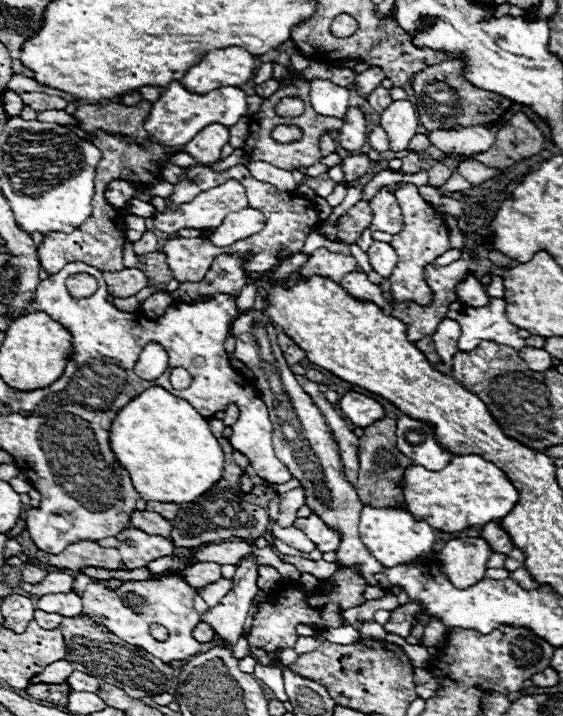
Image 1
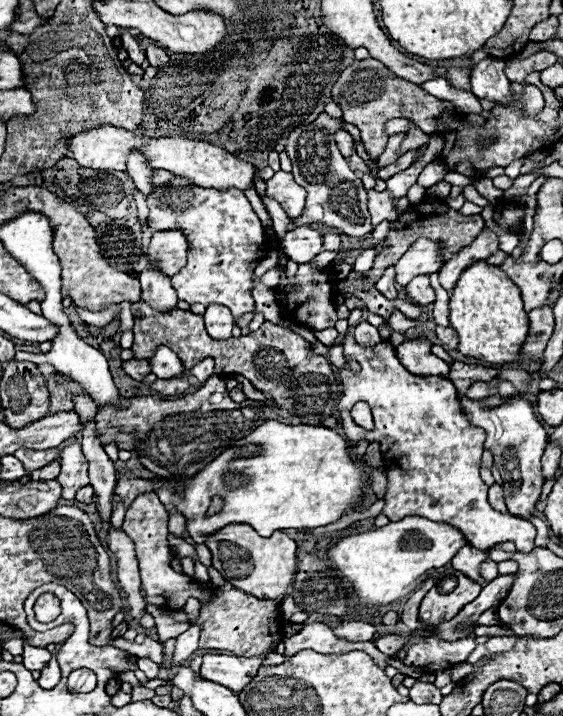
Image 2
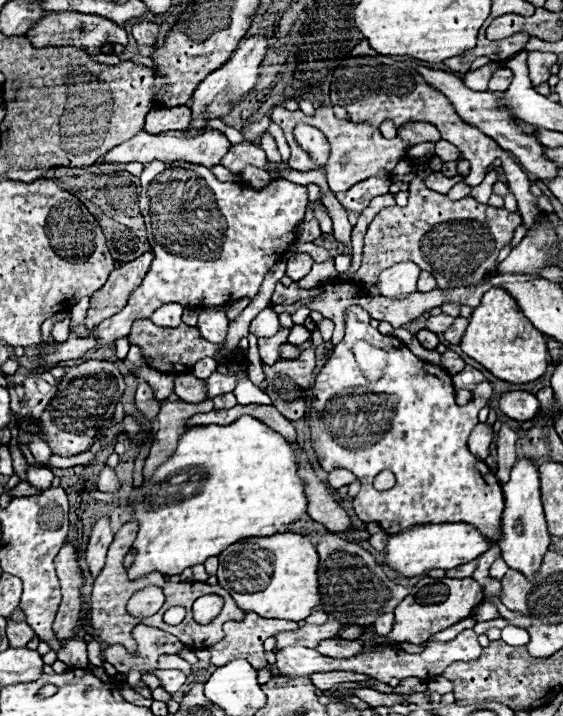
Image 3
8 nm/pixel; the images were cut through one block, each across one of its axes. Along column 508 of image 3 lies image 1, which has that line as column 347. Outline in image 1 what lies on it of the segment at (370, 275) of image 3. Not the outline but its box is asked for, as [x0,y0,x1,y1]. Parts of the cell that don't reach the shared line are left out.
[338,200,372,244]

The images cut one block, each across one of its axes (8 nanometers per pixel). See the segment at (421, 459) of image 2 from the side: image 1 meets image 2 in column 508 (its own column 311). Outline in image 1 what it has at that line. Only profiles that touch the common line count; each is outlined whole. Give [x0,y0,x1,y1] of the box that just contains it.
[294,516,340,552]

